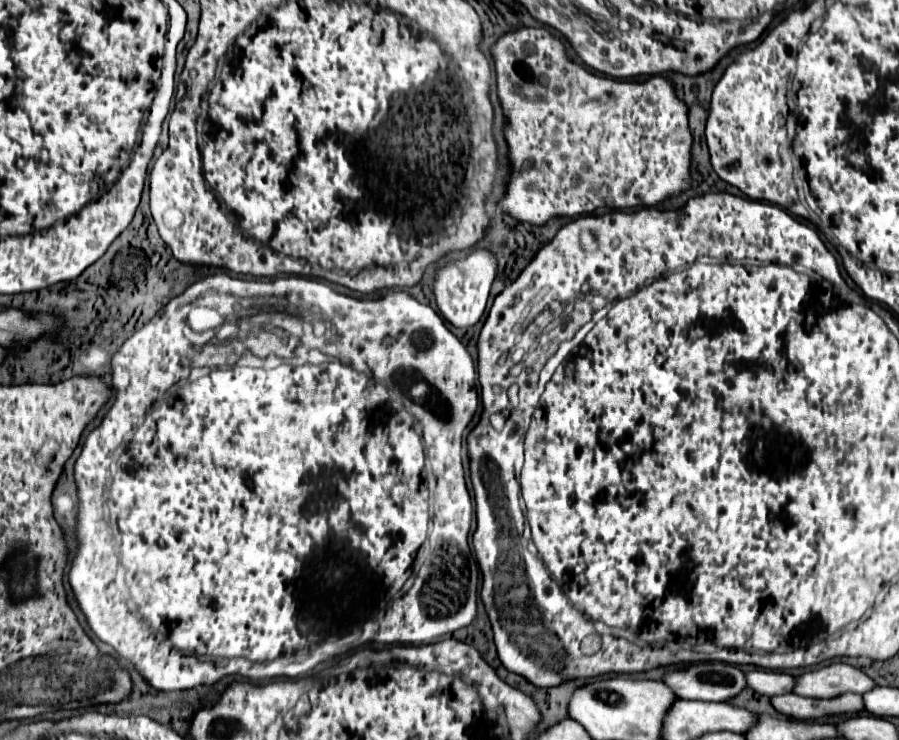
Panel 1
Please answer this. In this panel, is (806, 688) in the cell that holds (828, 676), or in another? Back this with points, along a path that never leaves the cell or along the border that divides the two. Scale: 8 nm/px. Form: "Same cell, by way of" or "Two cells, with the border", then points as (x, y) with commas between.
Same cell, by way of (818, 686)

